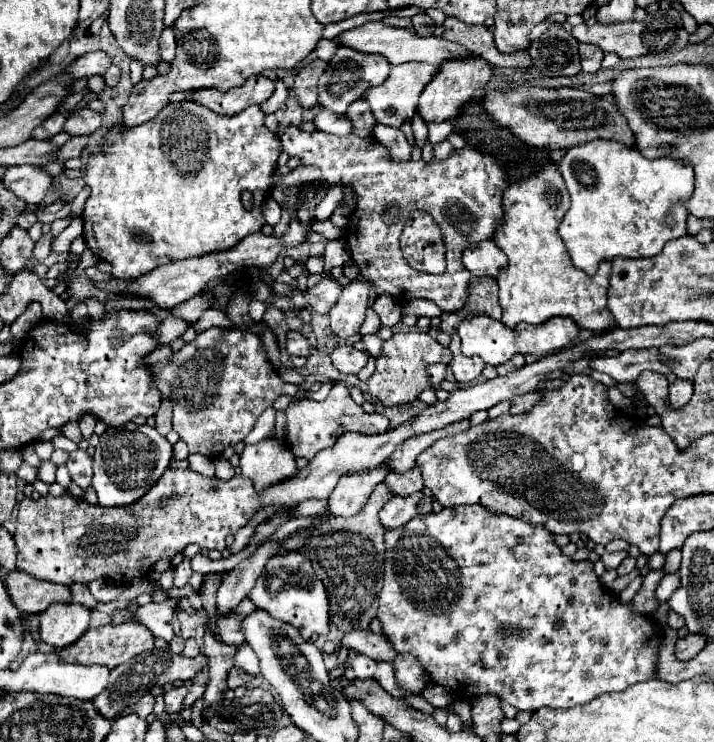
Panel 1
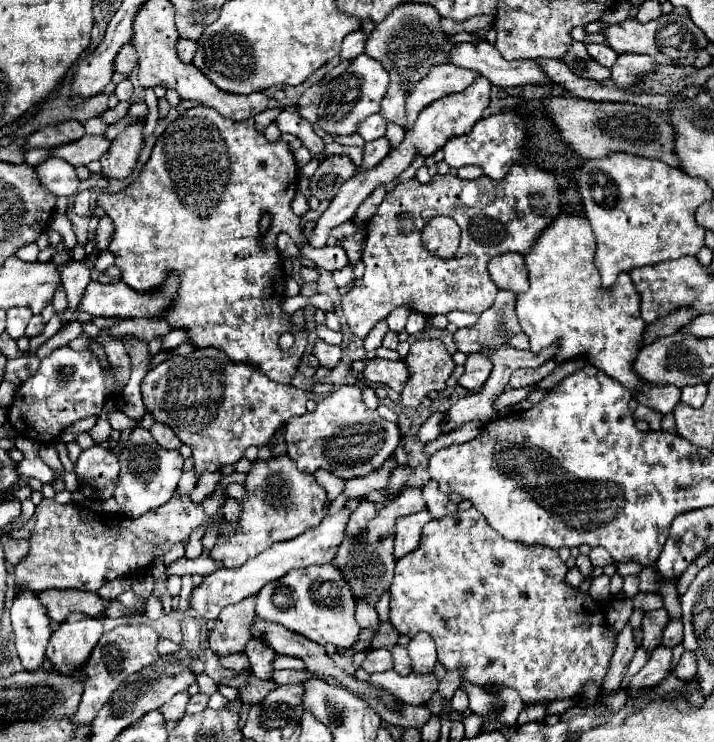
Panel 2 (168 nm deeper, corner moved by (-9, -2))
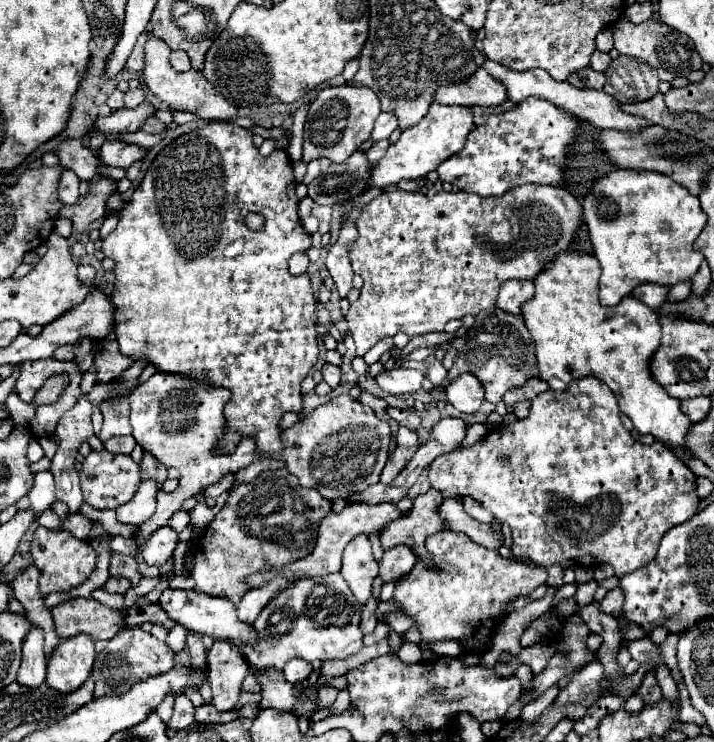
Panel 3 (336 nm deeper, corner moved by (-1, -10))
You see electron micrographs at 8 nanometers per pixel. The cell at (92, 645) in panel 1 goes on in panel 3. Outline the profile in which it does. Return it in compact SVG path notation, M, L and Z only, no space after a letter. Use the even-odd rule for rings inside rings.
M128 627L126 631L120 631L114 639L110 639L108 647L96 657L94 671L92 671L92 675L96 677L94 697L122 695L138 681L148 679L150 675L162 671L170 671L172 665L174 665L174 653L166 643L154 639L150 633L142 631L140 627Z

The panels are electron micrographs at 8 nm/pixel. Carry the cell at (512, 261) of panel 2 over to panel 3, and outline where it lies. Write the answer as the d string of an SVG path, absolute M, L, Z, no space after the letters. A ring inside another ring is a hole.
M506 281L500 287L498 307L502 311L510 311L512 315L522 313L522 305L534 297L534 283L532 281Z

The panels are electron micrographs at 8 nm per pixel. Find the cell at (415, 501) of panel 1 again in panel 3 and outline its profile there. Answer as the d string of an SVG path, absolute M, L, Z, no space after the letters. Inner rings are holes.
M398 545L388 549L380 559L380 579L396 581L402 575L408 575L416 563L416 555L406 545Z

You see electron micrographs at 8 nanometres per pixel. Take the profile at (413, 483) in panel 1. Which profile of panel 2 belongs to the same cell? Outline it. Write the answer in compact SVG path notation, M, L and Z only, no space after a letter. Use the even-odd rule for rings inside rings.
M428 481L422 487L422 495L424 495L424 501L434 517L444 517L444 515L450 515L456 511L456 503L450 503L448 495L440 493L438 485L434 481Z

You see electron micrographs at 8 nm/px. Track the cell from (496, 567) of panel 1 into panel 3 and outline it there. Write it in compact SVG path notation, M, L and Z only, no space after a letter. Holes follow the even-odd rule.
M440 531L438 535L428 537L426 547L438 565L438 571L430 571L418 561L414 571L396 585L394 601L404 607L404 615L416 621L416 627L426 641L452 637L460 641L468 653L478 653L478 649L490 641L490 631L498 625L498 619L508 613L508 601L512 597L528 595L546 581L544 567L508 561L500 557L498 551L476 545L464 533Z

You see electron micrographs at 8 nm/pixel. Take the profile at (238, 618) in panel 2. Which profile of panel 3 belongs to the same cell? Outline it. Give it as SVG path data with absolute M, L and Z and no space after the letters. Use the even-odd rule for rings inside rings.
M216 641L212 649L208 649L208 679L210 679L210 687L212 687L212 695L214 695L214 707L218 711L232 711L236 709L238 697L242 693L242 681L248 675L248 665L244 661L244 657L238 651L238 645L230 643L230 641Z

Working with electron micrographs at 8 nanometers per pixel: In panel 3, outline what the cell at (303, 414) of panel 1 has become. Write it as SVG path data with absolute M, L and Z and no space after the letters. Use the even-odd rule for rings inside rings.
M338 395L326 405L320 405L310 415L302 417L296 425L282 431L282 445L286 457L286 469L298 477L302 487L316 489L324 499L346 499L352 493L364 491L366 487L378 483L380 473L388 459L390 449L390 425L380 421L370 407L364 407L360 401L354 401L350 395Z

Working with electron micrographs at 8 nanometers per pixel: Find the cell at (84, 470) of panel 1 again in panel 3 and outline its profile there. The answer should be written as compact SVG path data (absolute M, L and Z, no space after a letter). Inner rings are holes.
M92 451L84 459L80 471L84 501L94 509L118 509L122 503L128 503L134 497L134 491L138 491L140 481L140 465L134 463L128 455L118 455L110 451Z

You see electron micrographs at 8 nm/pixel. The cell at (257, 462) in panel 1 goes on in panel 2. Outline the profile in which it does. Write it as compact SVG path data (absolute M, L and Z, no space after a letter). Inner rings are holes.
M288 455L254 461L244 485L248 489L248 499L242 501L240 529L232 529L224 523L222 535L210 549L210 557L224 561L224 567L240 567L272 543L294 539L326 517L326 491L312 475L298 471L294 459Z

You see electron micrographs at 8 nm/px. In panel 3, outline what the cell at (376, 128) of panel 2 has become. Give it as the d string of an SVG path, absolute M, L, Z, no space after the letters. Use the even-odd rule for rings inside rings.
M380 113L378 119L376 119L376 123L374 123L372 139L374 141L388 139L394 129L398 129L398 119L394 119L394 115L390 115L390 113Z

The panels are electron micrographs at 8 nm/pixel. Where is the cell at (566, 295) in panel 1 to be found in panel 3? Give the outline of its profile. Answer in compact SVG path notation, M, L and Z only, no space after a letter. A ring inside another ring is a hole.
M566 251L560 253L554 263L548 263L548 269L534 279L536 295L524 303L522 315L536 343L540 379L546 381L552 391L566 391L572 381L588 375L600 379L614 391L620 411L632 419L638 433L650 433L668 449L682 449L684 457L694 457L694 453L686 445L686 435L692 427L690 419L680 411L680 401L670 397L650 373L650 359L656 353L656 347L660 345L660 323L656 311L634 297L622 299L618 307L602 307L598 303L600 275L602 269L594 255Z

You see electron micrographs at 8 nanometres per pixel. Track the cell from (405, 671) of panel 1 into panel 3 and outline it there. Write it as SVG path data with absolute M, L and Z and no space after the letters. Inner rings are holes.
M402 643L400 649L398 649L398 657L404 661L404 663L420 663L422 661L422 651L416 643Z

